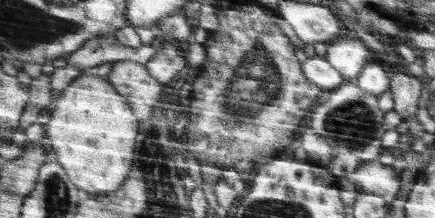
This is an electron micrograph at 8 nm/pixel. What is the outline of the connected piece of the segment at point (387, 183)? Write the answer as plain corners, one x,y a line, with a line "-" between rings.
378,160
367,161
348,175
347,180
357,185
365,192
379,194
385,202
393,202
401,190
400,176
391,166
379,164

